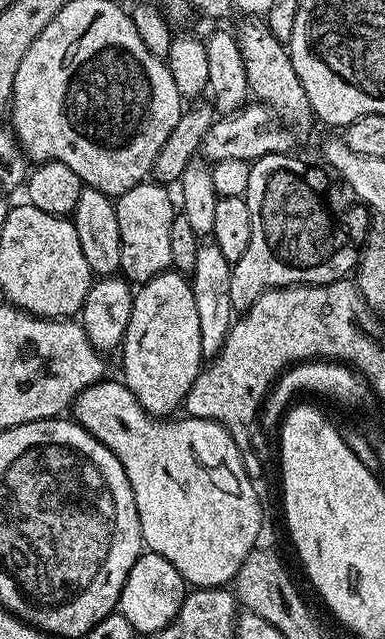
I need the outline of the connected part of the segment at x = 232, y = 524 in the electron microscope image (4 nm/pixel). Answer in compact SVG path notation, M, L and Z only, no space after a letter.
M99 380L91 387L84 389L78 397L74 397L71 406L71 417L78 425L82 425L91 436L99 439L99 443L103 443L103 447L110 449L115 455L115 459L119 459L119 463L131 483L131 491L135 495L135 507L137 508L139 523L141 524L141 540L144 548L148 552L158 553L164 559L167 559L167 562L171 563L171 566L179 571L179 575L190 586L203 589L216 589L228 586L233 578L237 576L239 567L245 562L247 555L258 544L257 536L261 533L261 501L257 498L256 487L253 486L256 485L254 478L249 476L249 472L245 469L245 464L241 458L243 450L237 446L232 435L218 421L188 415L181 415L176 419L151 417L149 412L137 402L135 395L125 384L120 380L109 380Z

